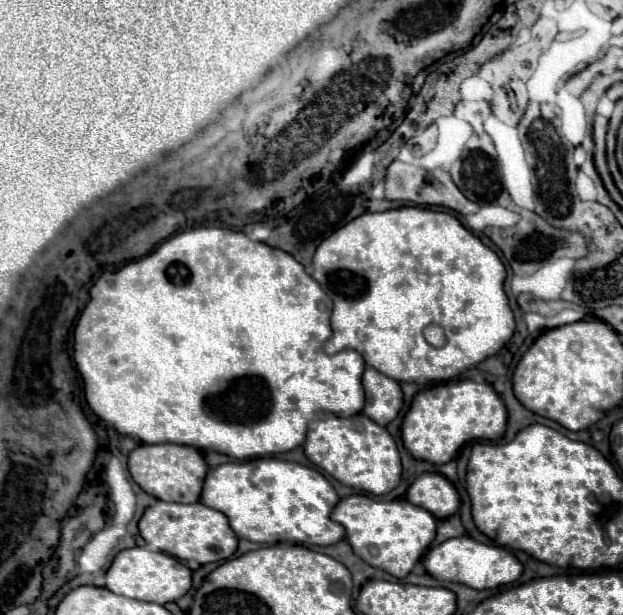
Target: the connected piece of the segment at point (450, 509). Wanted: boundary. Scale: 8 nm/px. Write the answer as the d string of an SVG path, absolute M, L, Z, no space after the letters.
M422 473L408 489L406 499L412 505L418 505L430 511L434 517L444 519L458 511L460 499L456 489L448 479L436 473Z

